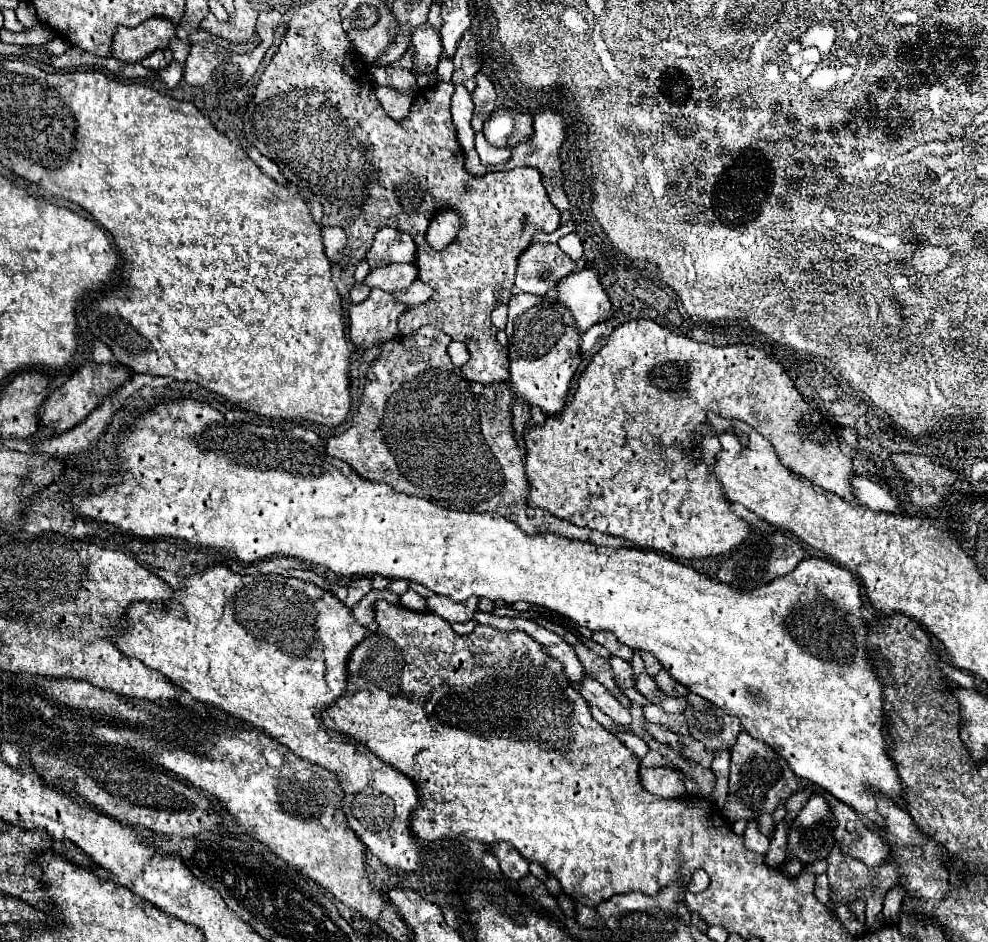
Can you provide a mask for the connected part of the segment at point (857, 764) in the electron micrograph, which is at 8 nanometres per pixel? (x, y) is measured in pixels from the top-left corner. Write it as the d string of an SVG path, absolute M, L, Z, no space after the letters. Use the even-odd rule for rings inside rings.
M165 399L157 405L153 405L151 409L143 411L133 425L129 425L123 433L121 439L117 441L117 455L119 455L119 483L115 485L107 485L109 491L75 491L71 497L67 497L63 501L65 509L75 509L81 515L93 517L97 521L105 521L105 523L113 523L125 531L131 531L137 537L175 537L175 539L183 539L187 543L193 545L205 545L205 547L225 547L229 551L235 551L237 557L245 563L253 563L271 555L285 555L285 557L295 557L301 561L311 561L317 565L323 565L327 569L331 569L333 573L341 573L341 575L359 575L359 577L373 577L373 575L383 575L389 579L411 579L415 583L421 583L425 587L429 587L431 591L439 593L439 595L447 595L455 601L465 601L471 595L475 597L487 597L491 601L505 601L505 603L515 603L515 601L527 601L527 603L535 603L535 605L543 605L559 615L569 617L571 621L575 621L577 625L589 627L591 631L609 631L613 633L621 643L629 645L635 651L649 651L653 653L659 663L663 665L663 669L667 669L667 673L681 685L685 685L691 693L701 695L703 699L711 701L713 705L725 709L729 715L739 717L743 729L759 739L765 741L769 747L773 747L775 753L779 753L789 767L795 771L795 775L811 781L813 785L825 789L827 793L831 793L833 797L841 799L843 803L851 805L857 813L863 813L869 821L873 823L883 823L883 817L877 813L875 807L875 791L881 791L885 795L889 795L891 799L897 799L901 793L901 783L897 777L897 769L891 763L891 759L885 753L885 739L883 739L883 701L881 701L881 681L879 677L873 673L873 665L869 663L869 651L865 651L865 639L867 639L867 627L865 621L861 617L861 587L857 583L857 577L839 567L833 561L821 559L821 557L805 557L799 567L795 567L789 575L783 575L779 579L773 579L771 583L763 585L763 587L755 587L749 591L741 591L735 587L729 587L727 583L719 583L715 579L709 579L707 575L695 571L693 567L681 565L673 559L667 559L655 551L643 551L643 549L613 549L613 547L597 547L589 541L577 541L577 539L565 539L565 537L557 537L551 533L543 533L543 535L527 535L523 531L519 531L519 527L515 527L515 523L503 519L501 515L495 513L467 513L467 511L449 511L443 507L437 507L431 501L425 501L421 497L409 497L403 493L393 491L389 485L385 483L371 483L363 477L357 477L351 467L347 467L347 463L343 463L341 459L335 459L331 455L325 453L325 443L323 439L309 429L279 429L279 425L273 425L269 419L239 409L233 405L231 411L221 413L215 407L211 407L205 401L197 401L197 399Z

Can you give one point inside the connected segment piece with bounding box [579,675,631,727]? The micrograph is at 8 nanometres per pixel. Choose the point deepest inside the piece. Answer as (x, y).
(593, 692)

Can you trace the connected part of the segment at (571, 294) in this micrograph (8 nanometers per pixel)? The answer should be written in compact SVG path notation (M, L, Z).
M595 269L573 271L567 279L559 281L557 291L559 301L573 313L579 333L585 333L591 325L607 321L613 315L609 295Z

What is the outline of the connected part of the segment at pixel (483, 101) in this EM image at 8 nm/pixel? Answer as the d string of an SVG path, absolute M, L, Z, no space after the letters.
M479 73L477 75L477 87L473 91L473 103L475 103L475 113L473 113L473 119L471 119L471 125L475 131L481 131L483 129L483 121L491 115L491 111L495 109L495 99L497 99L497 93L495 93L495 87L493 87L493 81L489 79L489 75L485 73Z

